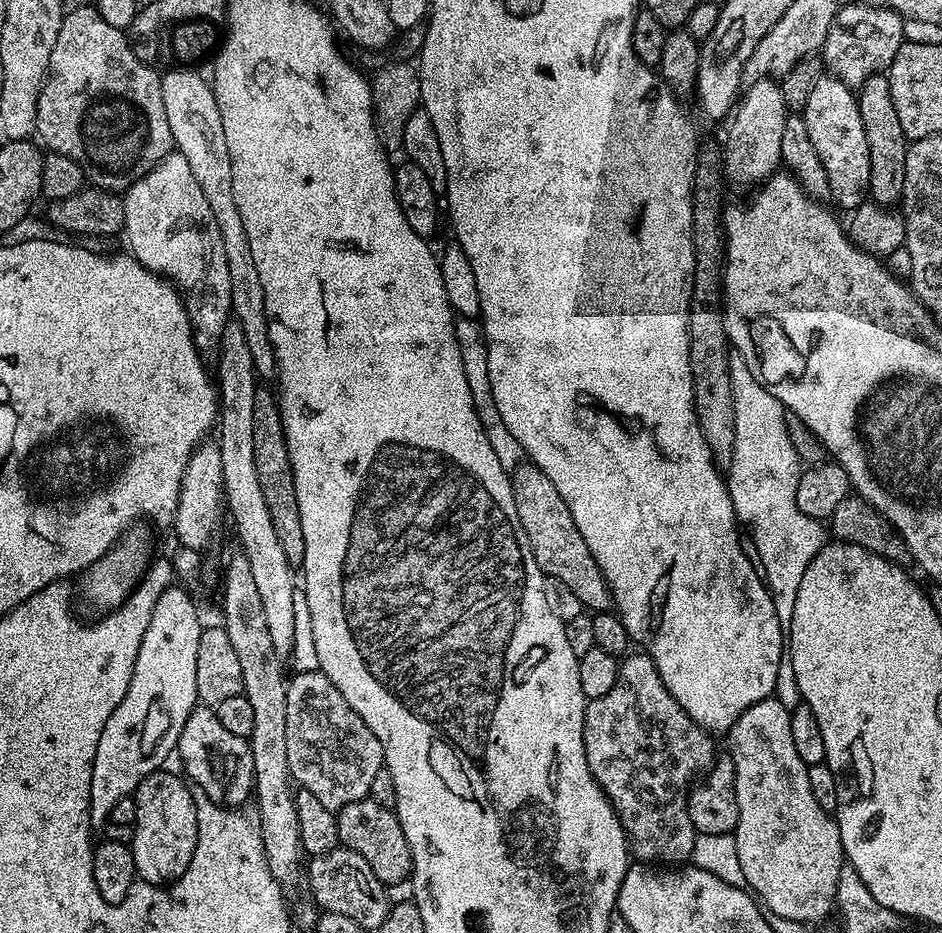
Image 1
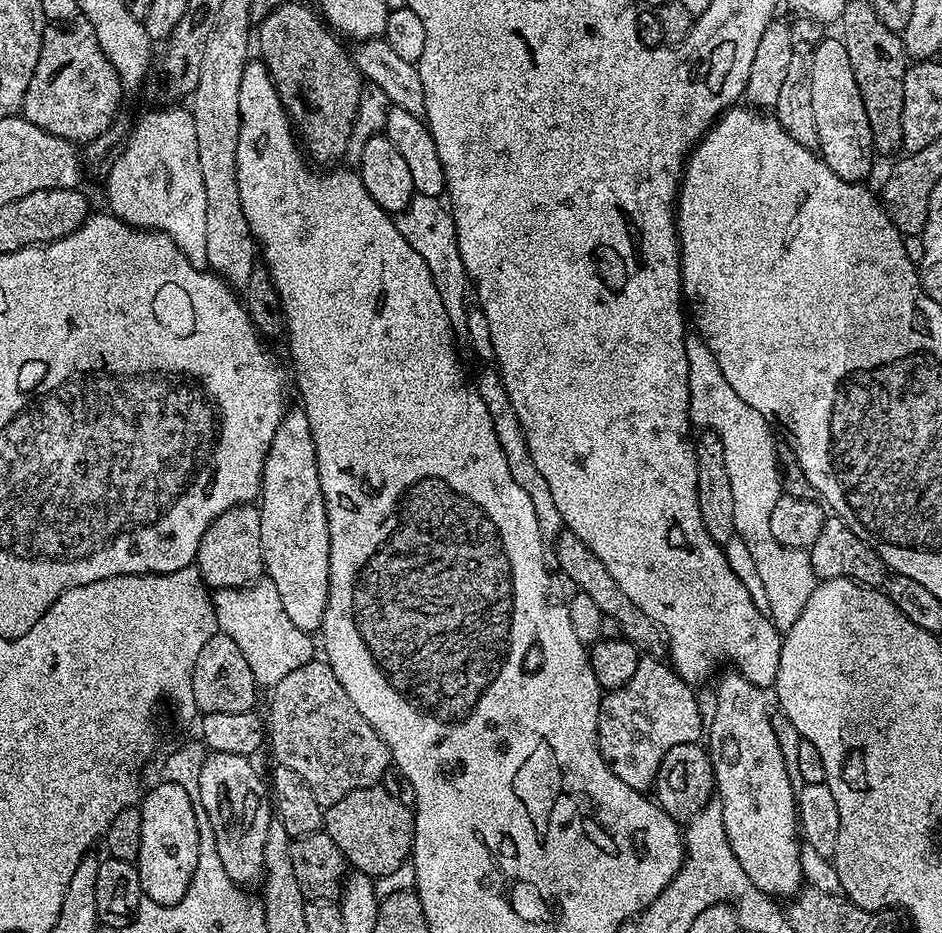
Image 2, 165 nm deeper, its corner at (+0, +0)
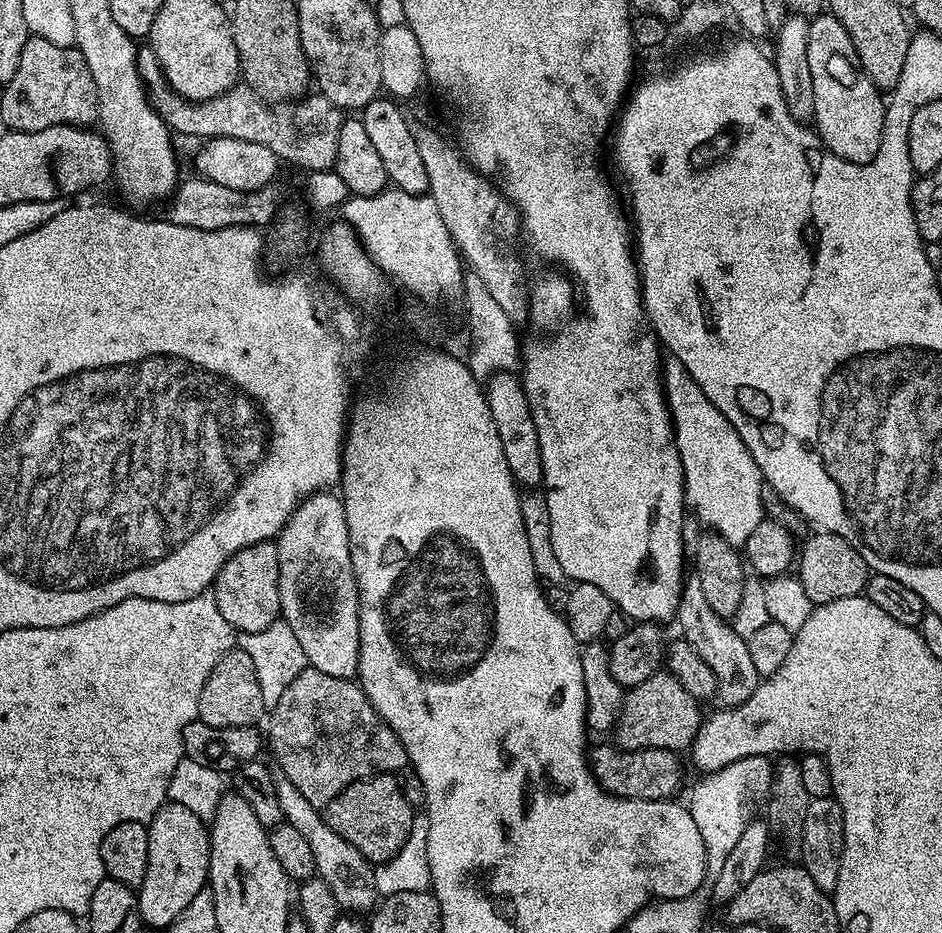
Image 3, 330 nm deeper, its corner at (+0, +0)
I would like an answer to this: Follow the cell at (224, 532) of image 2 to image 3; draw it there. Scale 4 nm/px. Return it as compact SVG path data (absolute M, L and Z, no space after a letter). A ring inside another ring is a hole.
M265 542L243 548L222 566L216 576L214 595L222 618L237 633L262 631L281 615L278 596L278 554L275 543Z

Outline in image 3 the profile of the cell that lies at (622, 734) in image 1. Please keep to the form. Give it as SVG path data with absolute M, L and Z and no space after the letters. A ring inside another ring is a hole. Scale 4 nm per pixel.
M657 670L646 682L636 688L627 689L624 704L620 708L620 719L614 729L615 743L621 748L642 750L643 748L665 748L677 754L691 749L702 723L701 705L686 692L678 678L667 670Z

